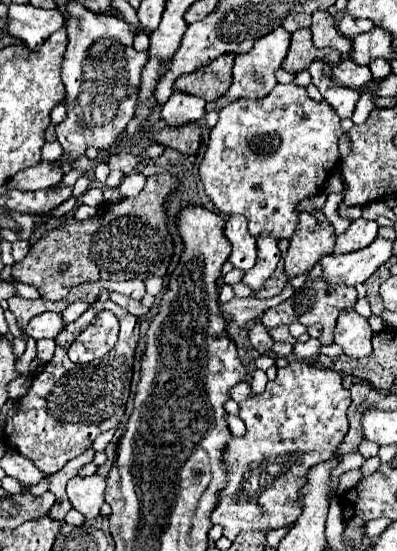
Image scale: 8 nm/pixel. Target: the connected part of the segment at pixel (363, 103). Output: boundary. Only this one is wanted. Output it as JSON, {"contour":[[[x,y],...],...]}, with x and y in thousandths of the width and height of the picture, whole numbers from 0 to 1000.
{"contour":[[[912,169],[907,183],[902,183],[902,191],[897,191],[897,201],[892,201],[892,209],[887,209],[887,220],[892,220],[897,227],[907,227],[907,223],[917,223],[917,220],[927,216],[932,201],[942,198],[937,180],[942,180],[937,169]]]}

